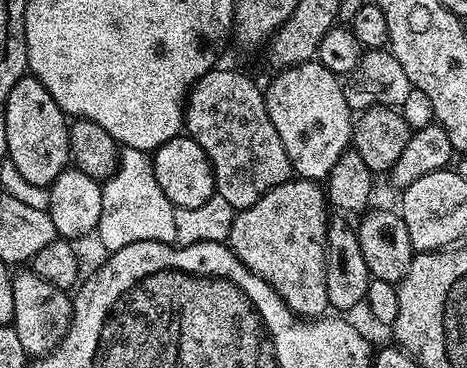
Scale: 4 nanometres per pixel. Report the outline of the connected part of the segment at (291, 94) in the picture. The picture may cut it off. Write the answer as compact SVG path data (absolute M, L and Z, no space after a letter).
M319 61L299 63L277 70L275 74L268 87L266 83L264 104L266 113L270 113L270 121L274 121L274 129L278 129L278 137L282 137L282 145L286 145L293 172L302 179L327 180L338 157L349 150L352 142L354 109L348 104L345 84L340 84L343 83L341 76L330 73L330 69L323 67Z

